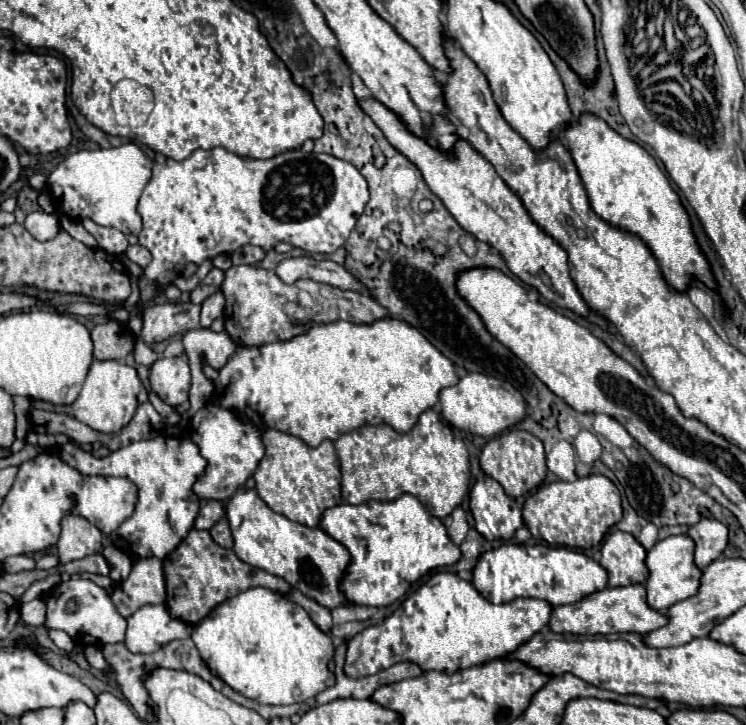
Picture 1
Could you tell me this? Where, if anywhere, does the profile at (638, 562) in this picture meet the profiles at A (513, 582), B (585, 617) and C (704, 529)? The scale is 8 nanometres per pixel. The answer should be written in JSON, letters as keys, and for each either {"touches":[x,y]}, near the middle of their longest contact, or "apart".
{"A":{"touches":[606,572]},"B":{"touches":[625,585]},"C":"apart"}

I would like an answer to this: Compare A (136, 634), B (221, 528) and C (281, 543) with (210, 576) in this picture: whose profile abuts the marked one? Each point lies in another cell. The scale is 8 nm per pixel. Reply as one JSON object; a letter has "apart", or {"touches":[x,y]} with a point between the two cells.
{"A":{"touches":[176,617]},"B":{"touches":[218,543]},"C":{"touches":[261,569]}}

